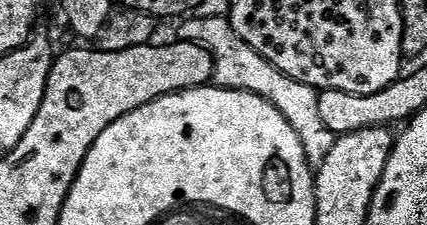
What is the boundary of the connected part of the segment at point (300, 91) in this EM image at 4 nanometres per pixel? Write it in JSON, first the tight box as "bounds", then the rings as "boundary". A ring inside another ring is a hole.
{"bounds":[178,18,337,169],"boundary":[[[188,18],[179,27],[178,38],[184,43],[199,43],[211,52],[215,60],[214,86],[228,87],[231,91],[248,91],[260,95],[269,105],[273,105],[293,125],[293,133],[301,137],[301,149],[305,149],[307,163],[312,169],[318,169],[329,157],[337,136],[321,121],[321,105],[319,104],[319,90],[305,85],[301,81],[293,81],[281,69],[274,67],[261,53],[257,53],[248,43],[241,41],[241,37],[233,29],[230,18],[226,19],[196,19]]]}

